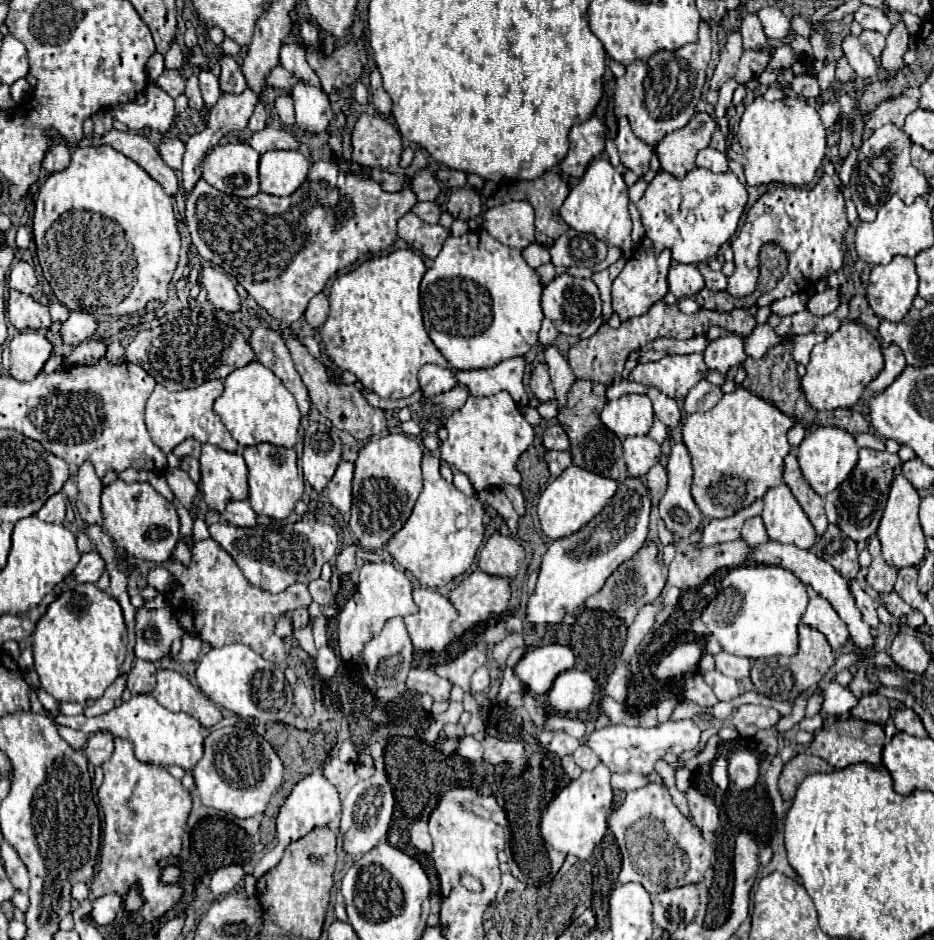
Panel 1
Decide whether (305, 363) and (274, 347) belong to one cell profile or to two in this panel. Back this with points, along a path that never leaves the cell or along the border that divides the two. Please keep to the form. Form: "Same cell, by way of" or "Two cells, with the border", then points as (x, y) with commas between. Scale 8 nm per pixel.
Two cells, with the border (281, 332), (282, 339), (284, 339), (290, 350), (296, 371), (300, 374), (308, 390), (313, 409)

